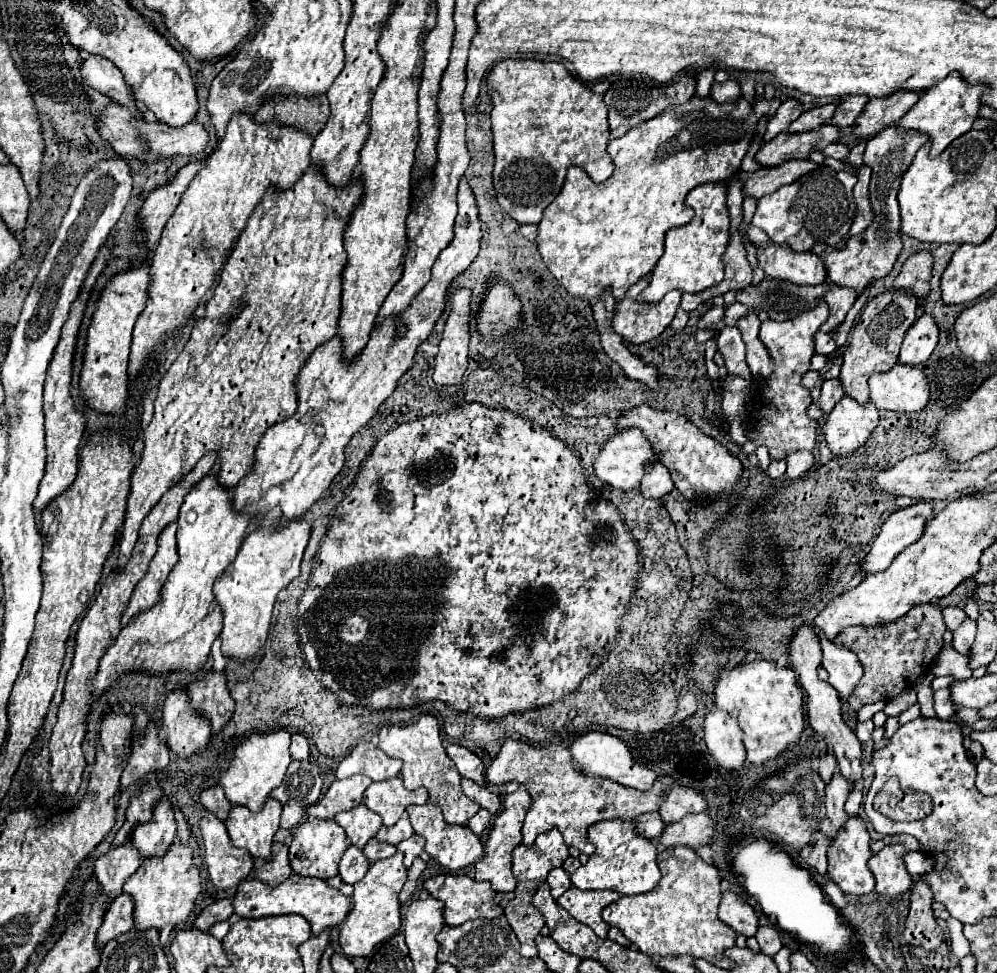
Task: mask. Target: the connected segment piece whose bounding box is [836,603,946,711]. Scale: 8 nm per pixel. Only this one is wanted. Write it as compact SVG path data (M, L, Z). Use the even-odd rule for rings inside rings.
M918 605L906 617L890 623L890 625L880 625L872 629L862 629L862 627L850 627L844 629L836 641L838 645L850 647L862 667L864 667L864 677L860 679L860 685L854 689L850 697L850 707L852 711L858 711L860 707L868 703L878 703L878 701L890 701L892 697L900 695L904 689L914 687L918 677L926 675L940 649L942 649L942 635L946 631L946 623L942 617L942 607L940 605Z

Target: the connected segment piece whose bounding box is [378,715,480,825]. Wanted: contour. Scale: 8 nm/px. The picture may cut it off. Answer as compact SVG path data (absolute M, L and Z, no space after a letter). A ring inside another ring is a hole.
M420 715L414 723L408 723L408 725L384 725L378 731L378 747L388 757L396 757L396 759L404 761L400 775L402 775L402 781L404 781L406 789L426 787L428 795L430 795L430 801L442 809L446 823L466 825L468 819L474 817L476 811L480 809L480 805L470 801L460 789L460 779L462 777L454 769L454 763L450 761L448 753L442 747L440 725L438 725L436 717Z

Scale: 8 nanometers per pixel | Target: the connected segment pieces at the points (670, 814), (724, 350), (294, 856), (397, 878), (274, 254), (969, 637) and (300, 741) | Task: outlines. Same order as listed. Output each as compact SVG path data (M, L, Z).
M672 789L658 811L666 823L674 823L688 813L706 813L708 803L704 795L694 789Z
M724 327L718 335L718 351L726 359L726 369L730 375L740 375L742 379L750 379L750 367L746 365L746 349L744 341L740 335L740 329L734 327Z
M310 819L296 827L294 839L290 845L290 867L298 875L306 877L318 877L318 879L330 879L338 873L338 863L348 847L346 833L342 833L342 827L332 819Z
M394 853L388 859L380 859L370 865L366 877L354 885L352 909L340 929L340 947L346 957L366 957L378 943L388 941L400 929L400 903L398 893L406 881L406 867L402 853Z
M308 167L292 189L282 193L274 193L270 189L252 213L222 269L214 297L206 303L206 315L196 319L186 347L158 385L158 395L154 399L156 411L142 433L146 447L132 473L118 553L118 571L124 569L132 555L142 519L172 485L182 481L182 477L194 469L198 459L212 451L218 453L212 473L226 491L232 491L234 485L238 485L238 481L254 467L256 445L264 431L296 413L298 371L316 347L336 335L340 317L340 273L346 265L342 233L360 197L362 185L358 179L352 179L346 189L334 189L318 169Z
M966 619L962 627L954 633L954 649L960 655L970 655L970 645L974 643L974 633L976 633L976 623L972 619Z
M294 733L294 735L292 735L290 755L292 755L292 759L296 759L296 761L306 761L306 759L308 759L308 755L310 755L310 745L308 745L308 741L306 741L304 735L300 735L300 733Z

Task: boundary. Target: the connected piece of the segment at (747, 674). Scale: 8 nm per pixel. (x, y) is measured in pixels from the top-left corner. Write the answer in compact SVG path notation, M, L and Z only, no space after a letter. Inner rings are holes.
M752 661L732 671L720 671L716 679L716 705L728 713L738 713L738 725L744 731L748 761L762 765L792 749L804 731L804 695L792 669L778 669L774 661Z

